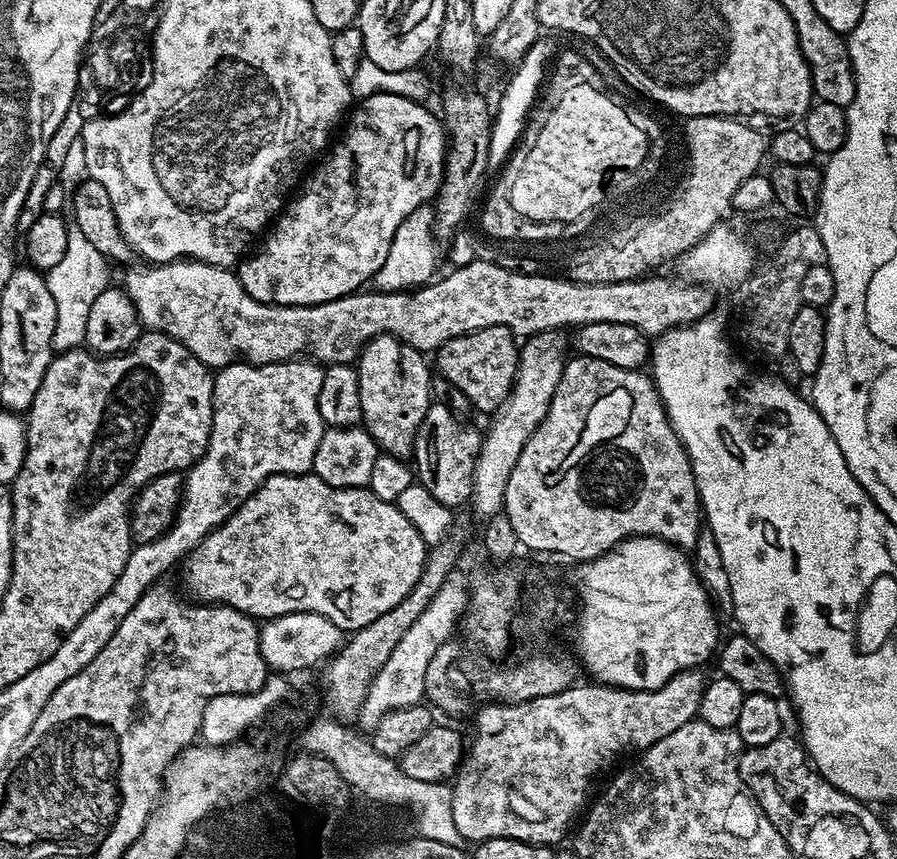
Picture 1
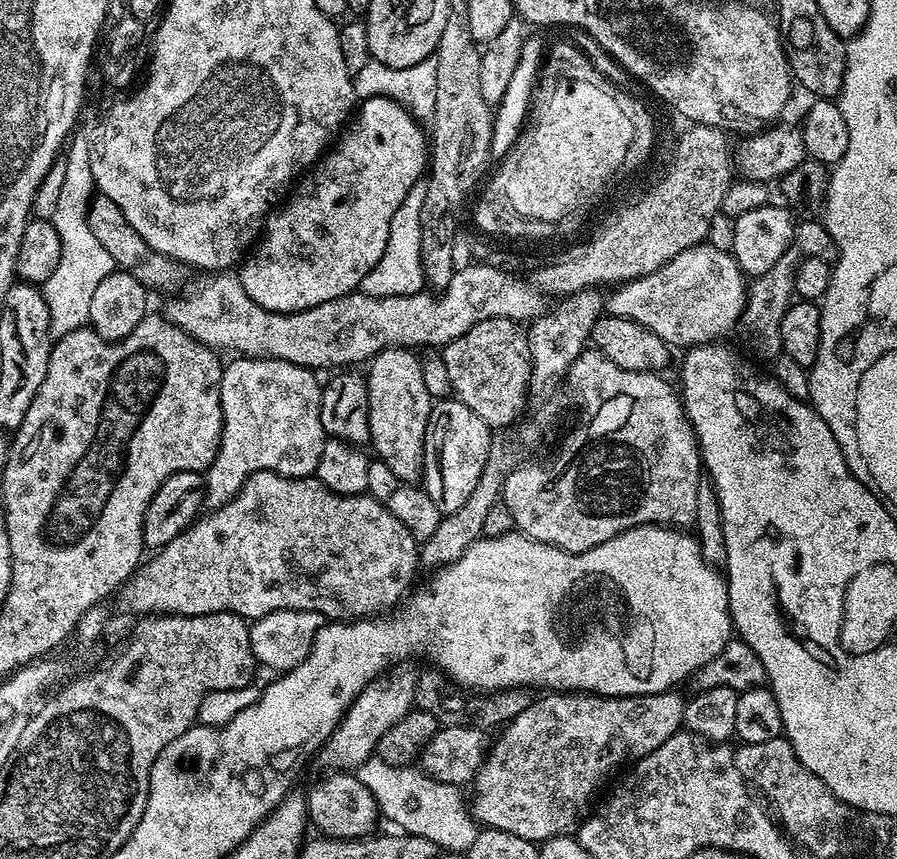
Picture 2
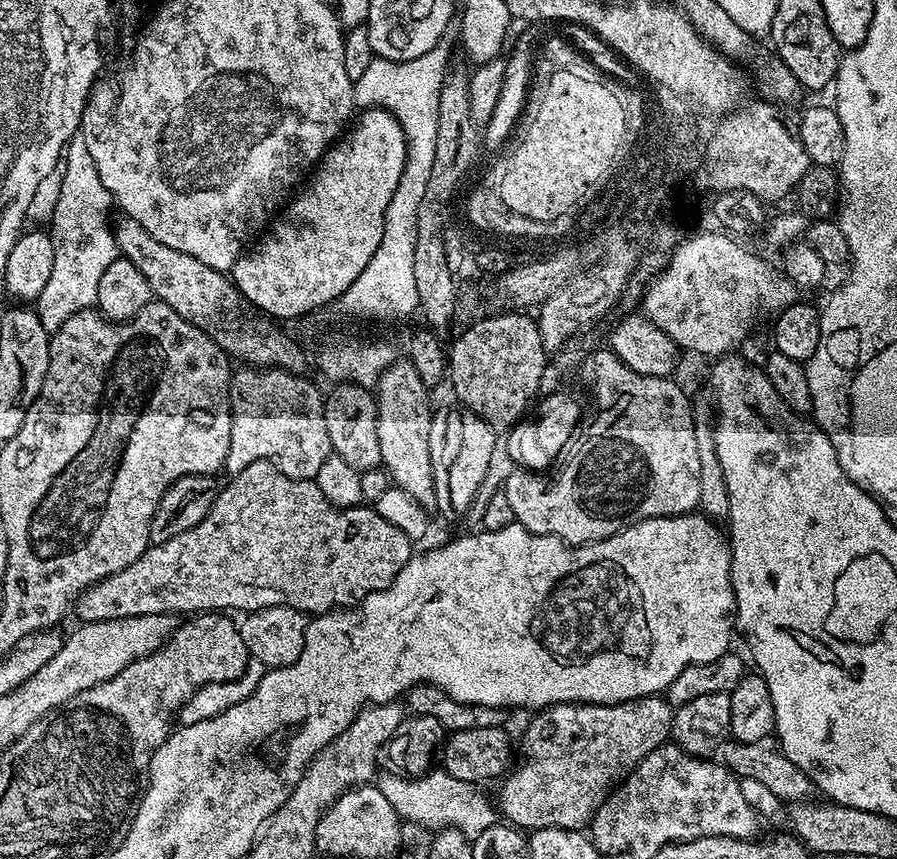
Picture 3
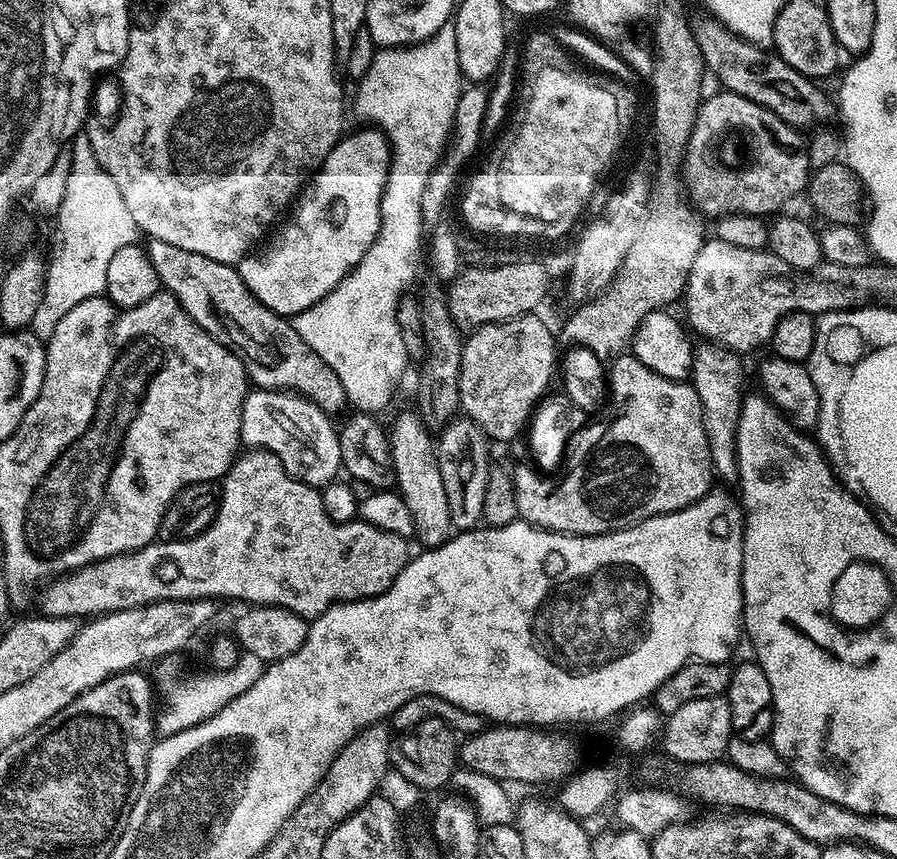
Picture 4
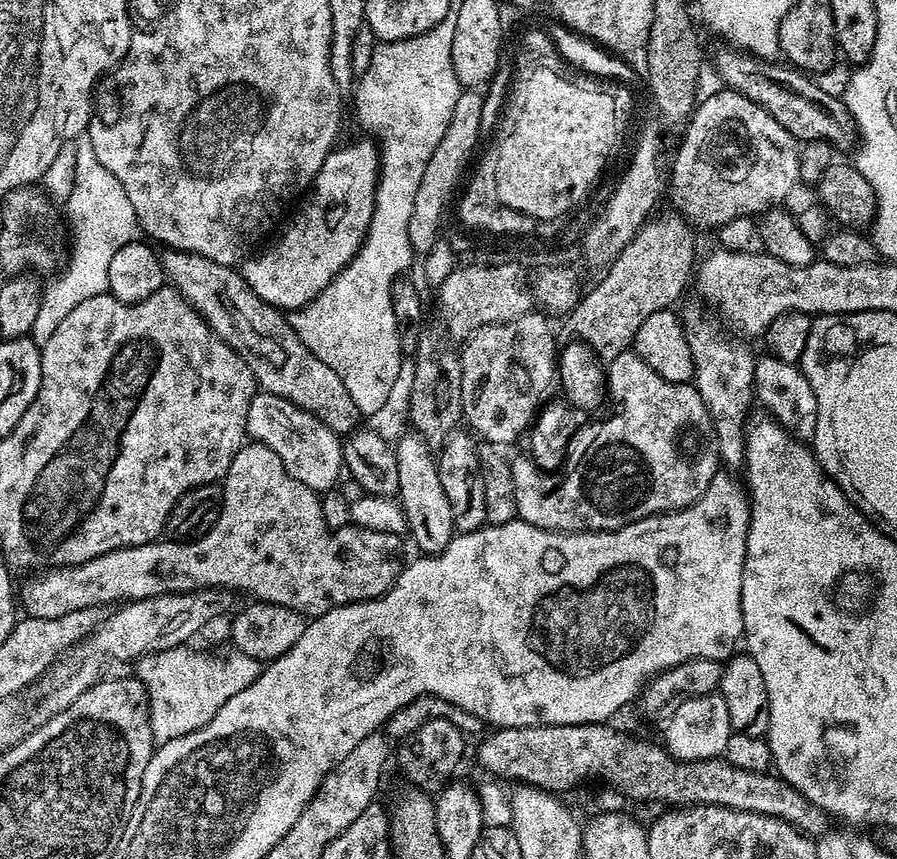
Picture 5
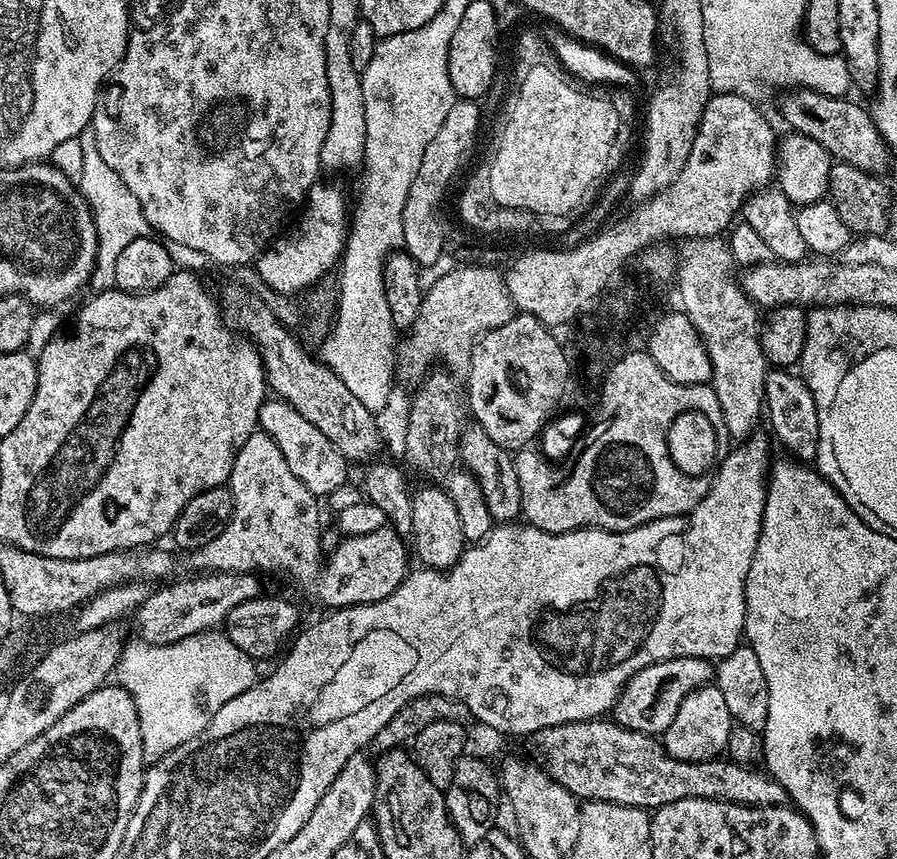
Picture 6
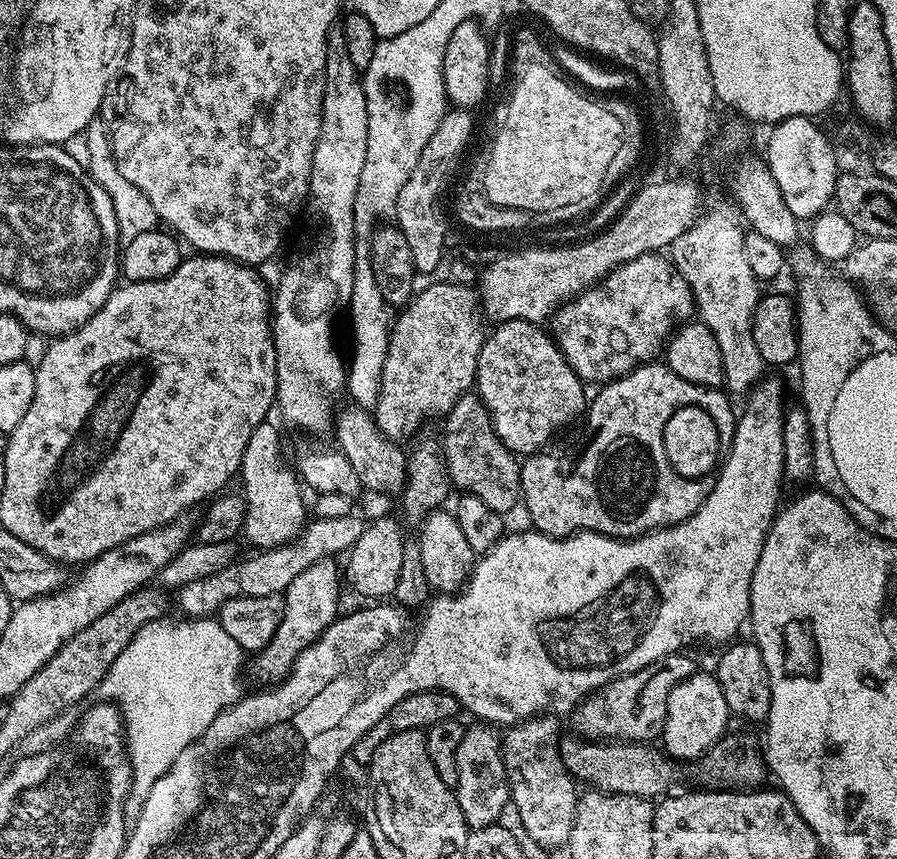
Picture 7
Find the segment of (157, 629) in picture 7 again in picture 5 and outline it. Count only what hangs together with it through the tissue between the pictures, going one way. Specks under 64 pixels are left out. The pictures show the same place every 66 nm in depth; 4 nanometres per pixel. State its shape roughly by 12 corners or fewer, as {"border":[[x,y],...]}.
{"border":[[181,646],[141,656],[157,745],[210,722],[261,661]]}

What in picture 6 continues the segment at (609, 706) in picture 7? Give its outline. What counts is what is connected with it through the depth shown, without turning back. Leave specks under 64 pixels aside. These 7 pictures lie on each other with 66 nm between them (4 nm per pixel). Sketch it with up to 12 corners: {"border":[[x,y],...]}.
{"border":[[705,656],[654,662],[610,709],[626,730],[663,737],[678,706],[709,687]]}

